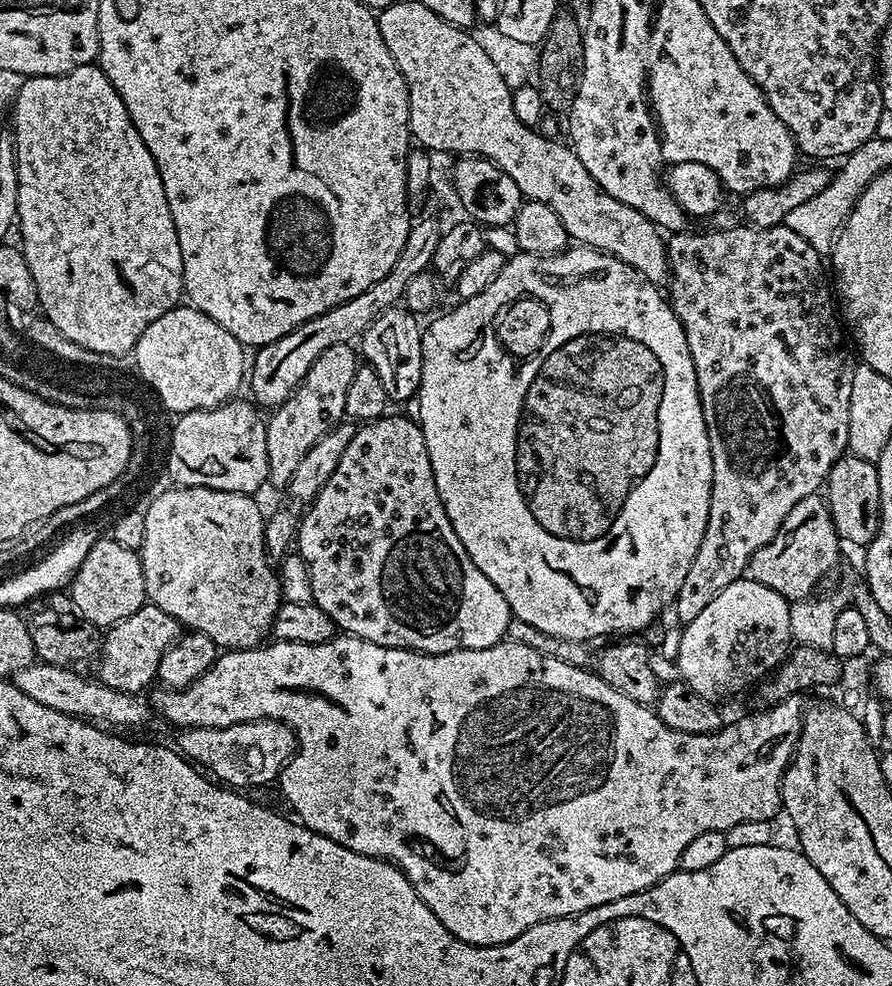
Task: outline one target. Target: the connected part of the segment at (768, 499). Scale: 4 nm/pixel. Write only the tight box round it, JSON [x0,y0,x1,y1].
[666,223,857,625]

